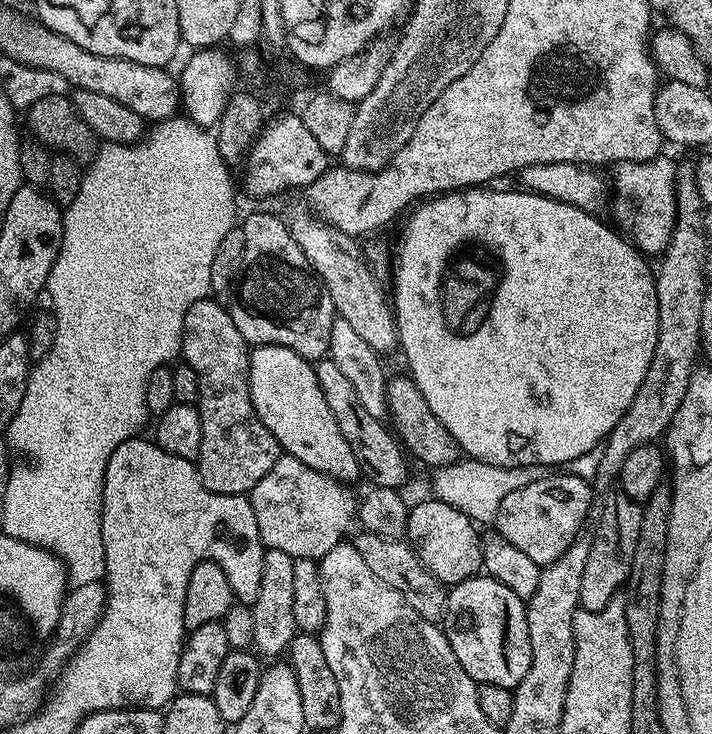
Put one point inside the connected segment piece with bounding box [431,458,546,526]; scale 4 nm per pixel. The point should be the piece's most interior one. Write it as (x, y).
(477, 488)

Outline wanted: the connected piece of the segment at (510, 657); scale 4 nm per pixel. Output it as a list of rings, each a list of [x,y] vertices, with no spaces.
[[[477,574],[463,580],[461,584],[451,585],[444,607],[442,627],[444,637],[450,642],[458,662],[462,662],[462,670],[466,670],[466,674],[470,674],[470,678],[475,680],[477,685],[493,684],[514,690],[522,682],[522,678],[526,678],[526,670],[530,670],[532,661],[528,610],[525,601],[520,600],[514,590],[502,586],[502,582],[487,574]]]

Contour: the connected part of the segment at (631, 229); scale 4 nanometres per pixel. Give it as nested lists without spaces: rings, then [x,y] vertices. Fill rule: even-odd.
[[[661,154],[654,160],[637,164],[622,162],[611,169],[610,184],[614,192],[620,195],[621,200],[616,214],[621,224],[628,228],[627,235],[631,243],[635,244],[637,249],[648,258],[659,257],[666,250],[676,221],[677,165],[671,164],[666,156]]]

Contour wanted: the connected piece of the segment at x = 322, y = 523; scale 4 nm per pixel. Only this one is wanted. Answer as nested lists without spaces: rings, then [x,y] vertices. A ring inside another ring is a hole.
[[[281,454],[278,462],[274,462],[274,467],[250,493],[254,519],[258,522],[258,534],[265,549],[283,550],[284,553],[290,554],[293,560],[310,558],[319,562],[330,550],[334,550],[334,546],[342,543],[347,537],[344,535],[347,534],[348,527],[356,520],[357,497],[352,497],[344,488],[347,487],[341,481],[330,478],[318,470],[310,470],[310,466],[298,462],[298,458]]]

